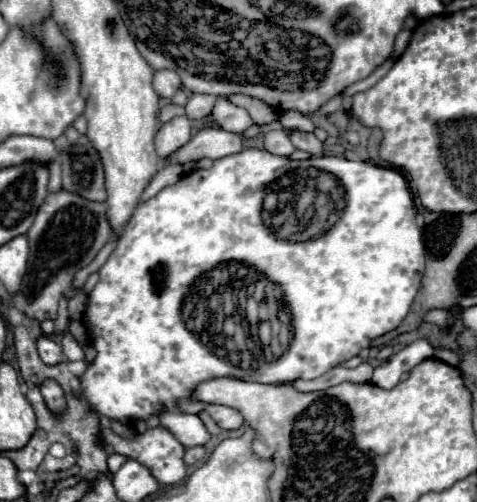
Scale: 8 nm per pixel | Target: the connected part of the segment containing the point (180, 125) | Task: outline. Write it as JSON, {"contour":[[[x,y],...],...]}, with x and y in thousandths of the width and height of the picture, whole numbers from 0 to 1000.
{"contour":[[[367,233],[354,245],[346,245],[325,273],[329,309],[346,317],[371,297],[379,297],[379,289],[392,289],[396,277],[400,277],[400,241],[392,233]]]}

